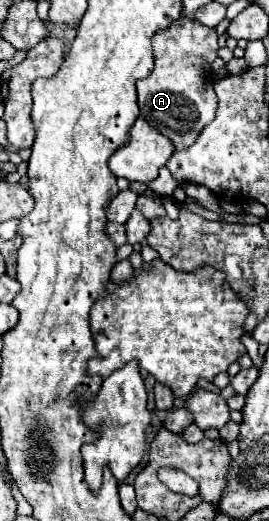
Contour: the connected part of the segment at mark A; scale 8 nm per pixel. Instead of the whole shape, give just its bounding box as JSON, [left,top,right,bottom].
[137,16,217,150]

